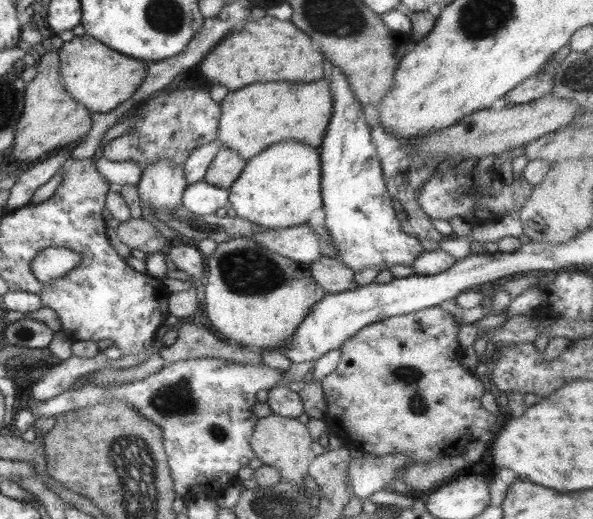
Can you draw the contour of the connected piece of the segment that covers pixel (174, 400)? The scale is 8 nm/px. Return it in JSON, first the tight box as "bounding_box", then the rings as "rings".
{"bounding_box":[29,359,284,500],"rings":[[[187,359],[176,362],[165,363],[163,369],[158,373],[147,377],[147,379],[141,379],[141,381],[135,381],[134,383],[129,384],[115,384],[115,387],[111,387],[109,389],[99,387],[95,384],[88,384],[82,389],[73,389],[65,391],[59,395],[51,399],[47,399],[47,401],[40,402],[39,400],[35,400],[33,396],[29,399],[29,411],[36,415],[36,417],[56,417],[61,415],[62,413],[67,413],[79,408],[91,406],[93,404],[99,404],[101,402],[107,402],[107,400],[121,400],[121,402],[127,402],[131,408],[135,408],[135,411],[139,412],[139,415],[145,416],[147,420],[151,421],[153,424],[157,424],[163,430],[164,437],[164,451],[167,455],[167,462],[169,469],[171,470],[171,479],[173,480],[174,490],[176,491],[177,496],[181,496],[187,499],[189,496],[193,494],[202,494],[211,500],[215,500],[218,497],[223,495],[224,491],[227,487],[238,482],[237,473],[241,467],[245,467],[250,465],[251,461],[255,458],[254,452],[249,444],[249,437],[252,435],[255,425],[258,422],[257,415],[253,412],[253,405],[255,405],[256,398],[255,395],[261,389],[271,389],[275,386],[278,386],[278,382],[283,378],[284,371],[279,371],[275,369],[271,369],[267,367],[265,364],[260,365],[260,367],[256,367],[256,365],[239,365],[239,363],[231,363],[231,361],[227,361],[225,359]]]}

